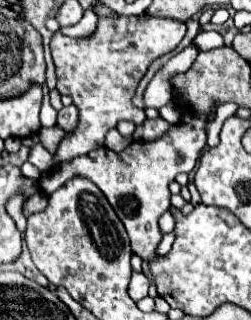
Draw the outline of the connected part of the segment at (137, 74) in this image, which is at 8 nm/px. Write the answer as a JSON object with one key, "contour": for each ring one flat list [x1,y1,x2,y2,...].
{"contour":[[98,17,98,27,92,35,72,39,62,33,54,33,50,41,52,59,56,65,58,91,72,97,72,105,78,109,78,125,66,133,58,151,54,153,54,167,70,163,74,157,86,155,92,149,104,145,104,137,118,121,134,121,142,125,146,113,132,105,132,95,146,73,150,61,176,49,186,33,186,23,164,17]]}

